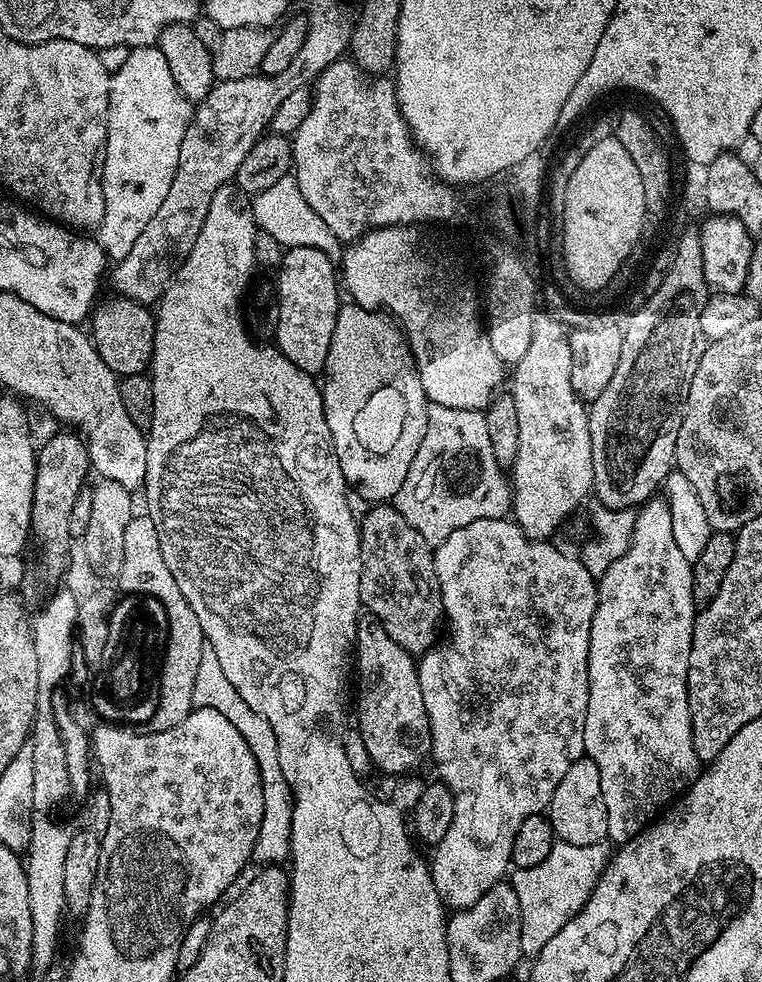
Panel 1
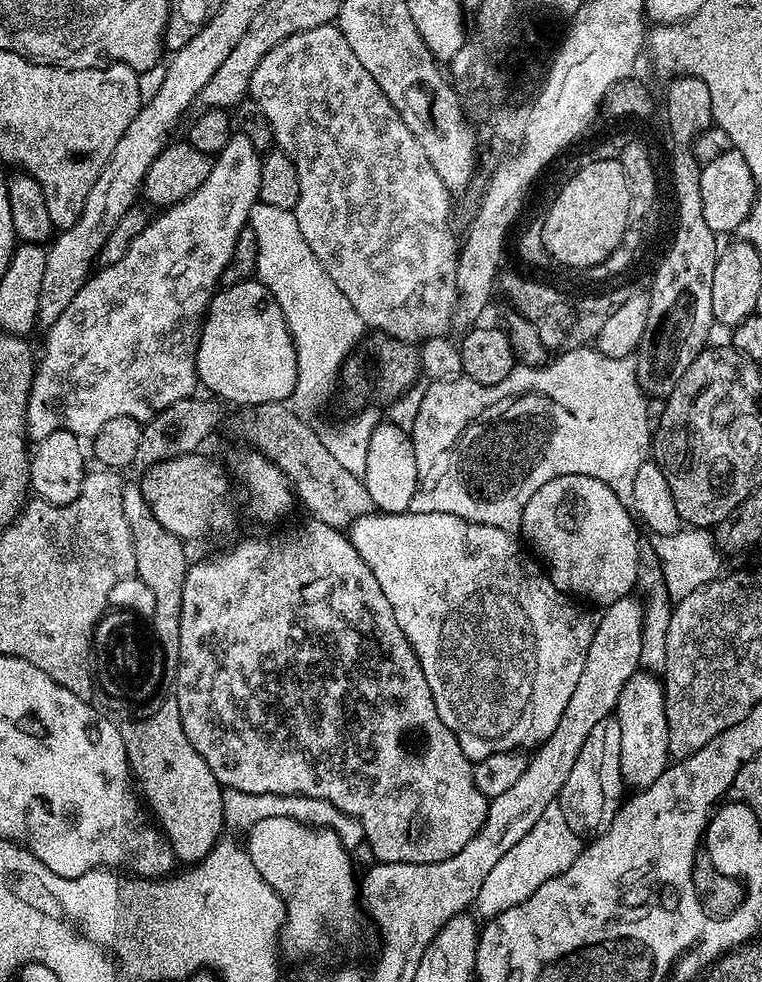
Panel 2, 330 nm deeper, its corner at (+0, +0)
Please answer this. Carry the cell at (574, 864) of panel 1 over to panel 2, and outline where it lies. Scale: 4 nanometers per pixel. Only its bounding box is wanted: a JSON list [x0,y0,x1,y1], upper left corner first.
[475,803,582,918]

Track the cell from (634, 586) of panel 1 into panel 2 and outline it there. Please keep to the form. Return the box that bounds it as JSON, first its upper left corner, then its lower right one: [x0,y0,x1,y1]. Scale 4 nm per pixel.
[614,670,670,790]

